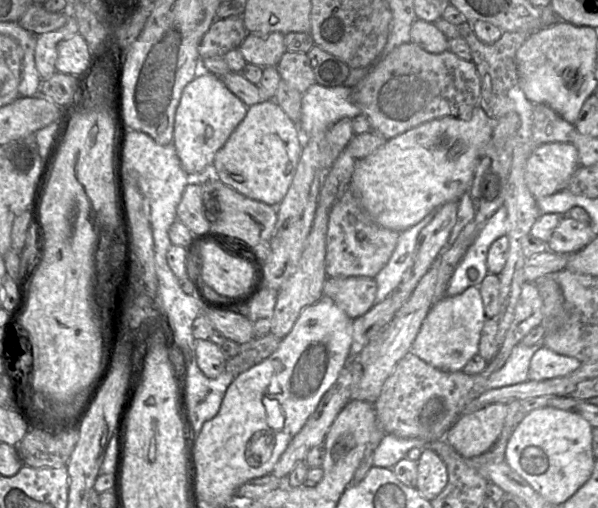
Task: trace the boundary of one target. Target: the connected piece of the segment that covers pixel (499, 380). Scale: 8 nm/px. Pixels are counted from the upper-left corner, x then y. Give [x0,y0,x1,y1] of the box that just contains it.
[484,342,543,392]

